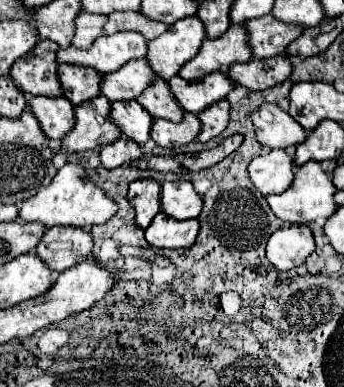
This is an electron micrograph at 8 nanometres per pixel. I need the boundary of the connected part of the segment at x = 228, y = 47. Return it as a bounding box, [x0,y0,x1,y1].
[179,25,247,81]

